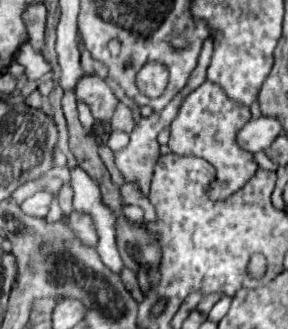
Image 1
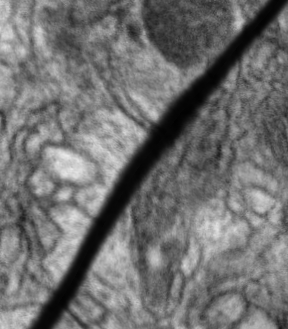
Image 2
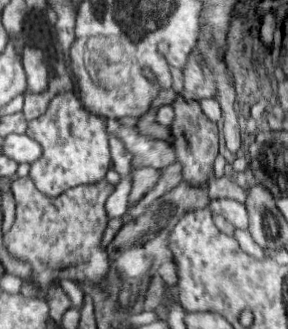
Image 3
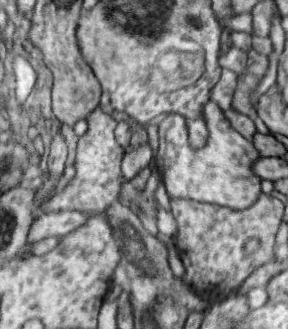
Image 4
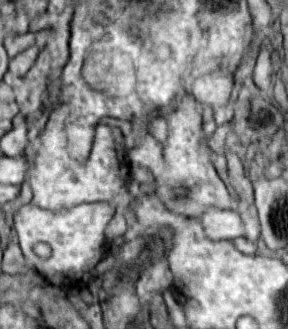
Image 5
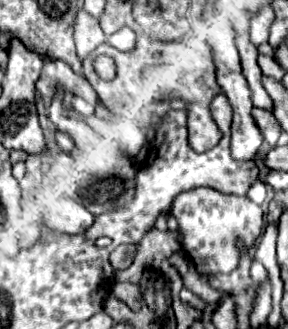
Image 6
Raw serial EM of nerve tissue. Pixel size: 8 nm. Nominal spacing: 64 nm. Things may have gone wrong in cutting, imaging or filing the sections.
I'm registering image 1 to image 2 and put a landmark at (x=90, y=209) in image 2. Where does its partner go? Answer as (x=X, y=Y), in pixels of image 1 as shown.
(x=252, y=173)

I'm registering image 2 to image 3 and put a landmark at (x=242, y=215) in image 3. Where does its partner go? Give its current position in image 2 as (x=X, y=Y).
(x=262, y=201)

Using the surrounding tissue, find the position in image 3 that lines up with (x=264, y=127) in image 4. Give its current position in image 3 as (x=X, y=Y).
(x=13, y=102)

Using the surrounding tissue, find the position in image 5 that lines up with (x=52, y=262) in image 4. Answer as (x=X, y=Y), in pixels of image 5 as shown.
(x=233, y=261)

